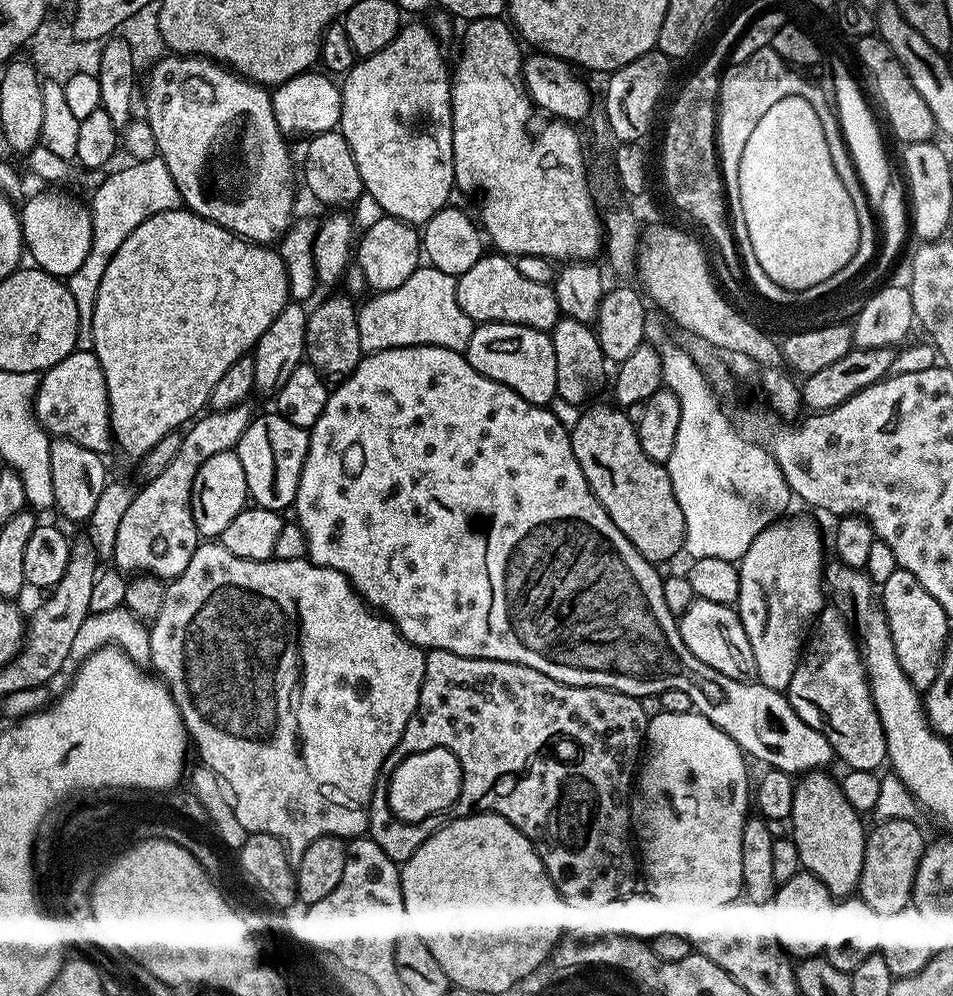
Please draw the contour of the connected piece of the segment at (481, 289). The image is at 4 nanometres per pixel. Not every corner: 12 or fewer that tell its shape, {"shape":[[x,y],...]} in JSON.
{"shape":[[503,254],[456,277],[458,306],[477,325],[551,333],[555,287]]}

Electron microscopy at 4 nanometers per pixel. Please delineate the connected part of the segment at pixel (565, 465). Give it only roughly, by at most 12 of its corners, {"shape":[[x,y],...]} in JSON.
{"shape":[[364,354],[295,523],[411,644],[829,767],[690,654],[548,406]]}

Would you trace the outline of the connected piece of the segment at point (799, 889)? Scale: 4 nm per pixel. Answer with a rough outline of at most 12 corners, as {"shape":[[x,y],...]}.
{"shape":[[812,872],[779,885],[768,913],[796,958],[821,955],[837,897]]}

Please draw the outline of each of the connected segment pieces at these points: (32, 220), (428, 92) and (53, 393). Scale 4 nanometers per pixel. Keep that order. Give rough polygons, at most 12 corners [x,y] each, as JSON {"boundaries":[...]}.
{"boundaries":[[[36,192],[19,209],[31,263],[67,278],[92,245],[87,203]],[[424,24],[342,80],[364,192],[424,226],[454,188],[452,85]],[[95,352],[40,378],[36,420],[52,438],[107,453],[108,395]]]}

